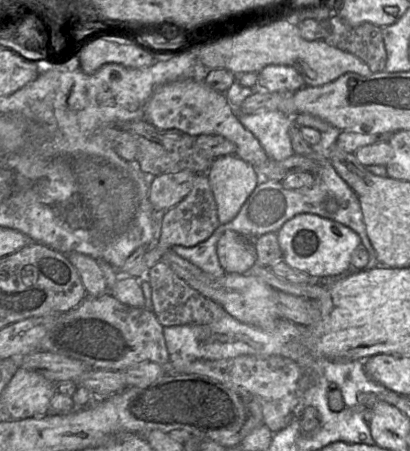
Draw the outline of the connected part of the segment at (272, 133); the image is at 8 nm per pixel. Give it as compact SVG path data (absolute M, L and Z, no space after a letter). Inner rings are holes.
M258 109L251 114L238 114L238 118L259 141L270 160L282 161L294 154L289 135L294 116Z

